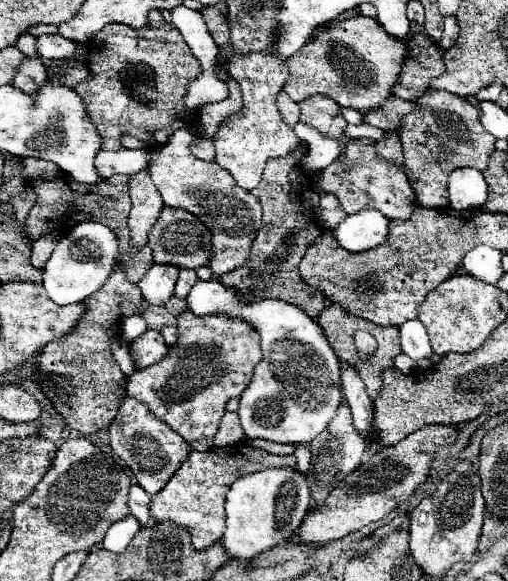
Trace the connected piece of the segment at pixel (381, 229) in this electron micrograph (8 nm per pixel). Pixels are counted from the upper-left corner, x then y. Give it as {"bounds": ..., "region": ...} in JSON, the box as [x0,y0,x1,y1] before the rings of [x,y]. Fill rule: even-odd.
{"bounds":[331,210,389,252],"region":[[[363,210],[339,222],[331,234],[349,252],[363,252],[387,240],[389,220],[379,210]]]}

